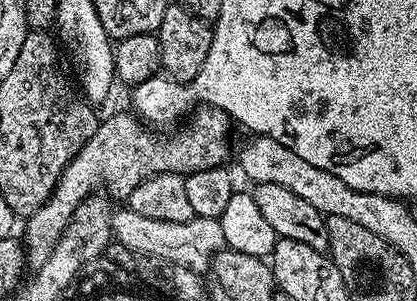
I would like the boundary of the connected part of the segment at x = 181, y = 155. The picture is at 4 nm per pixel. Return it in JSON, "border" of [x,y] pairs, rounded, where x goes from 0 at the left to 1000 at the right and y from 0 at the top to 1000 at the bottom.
{"border":[[[496,349],[472,352],[448,405],[422,429],[434,435],[415,432],[405,462],[393,452],[400,445],[376,442],[317,375],[305,382],[288,369],[261,395],[242,392],[225,455],[216,455],[216,468],[206,468],[206,482],[197,482],[192,505],[173,525],[168,548],[158,548],[110,681],[65,718],[60,741],[67,744],[53,777],[60,834],[77,821],[77,854],[62,867],[65,884],[77,894],[96,887],[96,860],[110,867],[106,847],[120,854],[120,841],[129,841],[129,814],[139,814],[153,764],[173,744],[182,698],[233,645],[247,608],[259,618],[261,651],[281,648],[288,668],[297,668],[333,608],[369,581],[405,568],[451,585],[475,565],[540,551],[547,542],[547,458],[556,449],[556,422],[559,399],[544,375]]]}

